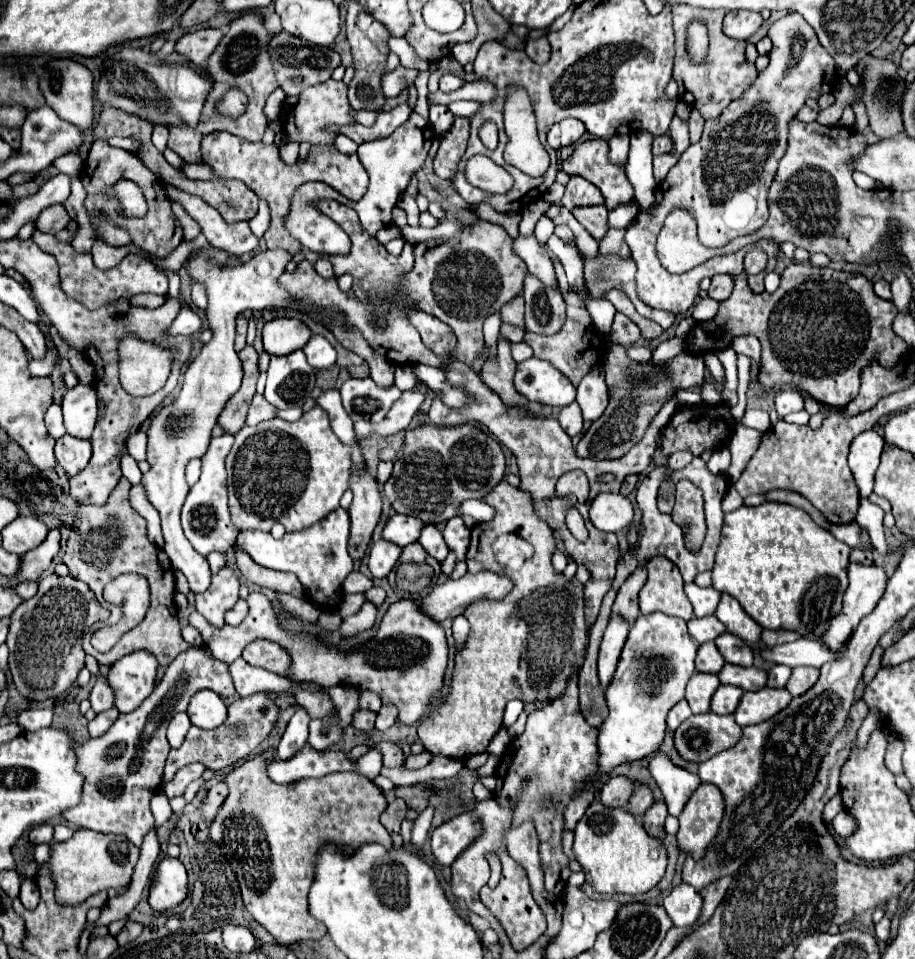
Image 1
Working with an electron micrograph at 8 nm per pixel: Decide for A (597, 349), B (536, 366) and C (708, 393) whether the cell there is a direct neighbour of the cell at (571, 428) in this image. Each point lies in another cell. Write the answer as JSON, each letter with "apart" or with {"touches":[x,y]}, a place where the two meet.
{"A":"apart","B":{"touches":[568,403]},"C":"apart"}

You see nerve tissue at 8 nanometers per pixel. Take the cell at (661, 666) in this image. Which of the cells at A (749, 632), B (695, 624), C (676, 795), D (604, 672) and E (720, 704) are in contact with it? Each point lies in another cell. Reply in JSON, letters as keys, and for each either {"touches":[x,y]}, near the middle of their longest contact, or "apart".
{"A":"apart","B":{"touches":[691,635]},"C":{"touches":[651,754]},"D":{"touches":[619,657]},"E":"apart"}

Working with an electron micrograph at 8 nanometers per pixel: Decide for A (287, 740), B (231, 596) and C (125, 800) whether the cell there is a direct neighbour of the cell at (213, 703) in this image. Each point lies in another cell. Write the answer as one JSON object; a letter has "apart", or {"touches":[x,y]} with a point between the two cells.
{"A":"apart","B":"apart","C":{"touches":[202,689]}}

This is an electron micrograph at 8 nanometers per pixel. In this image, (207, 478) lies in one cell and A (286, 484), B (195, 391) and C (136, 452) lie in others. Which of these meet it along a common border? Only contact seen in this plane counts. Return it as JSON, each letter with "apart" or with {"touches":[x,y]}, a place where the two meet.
{"A":{"touches":[226,486]},"B":{"touches":[183,530]},"C":"apart"}

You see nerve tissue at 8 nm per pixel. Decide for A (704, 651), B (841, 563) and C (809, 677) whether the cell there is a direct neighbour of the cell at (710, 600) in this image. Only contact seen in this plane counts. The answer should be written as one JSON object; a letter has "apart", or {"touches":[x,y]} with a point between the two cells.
{"A":"apart","B":{"touches":[716,589]},"C":"apart"}

